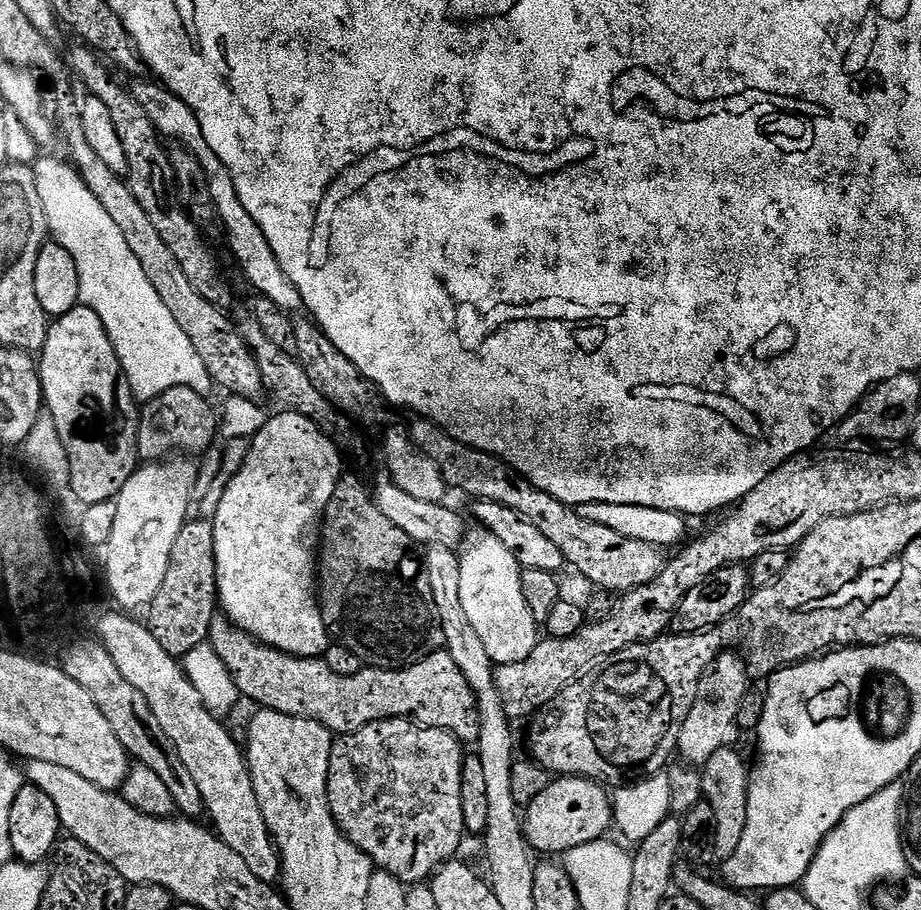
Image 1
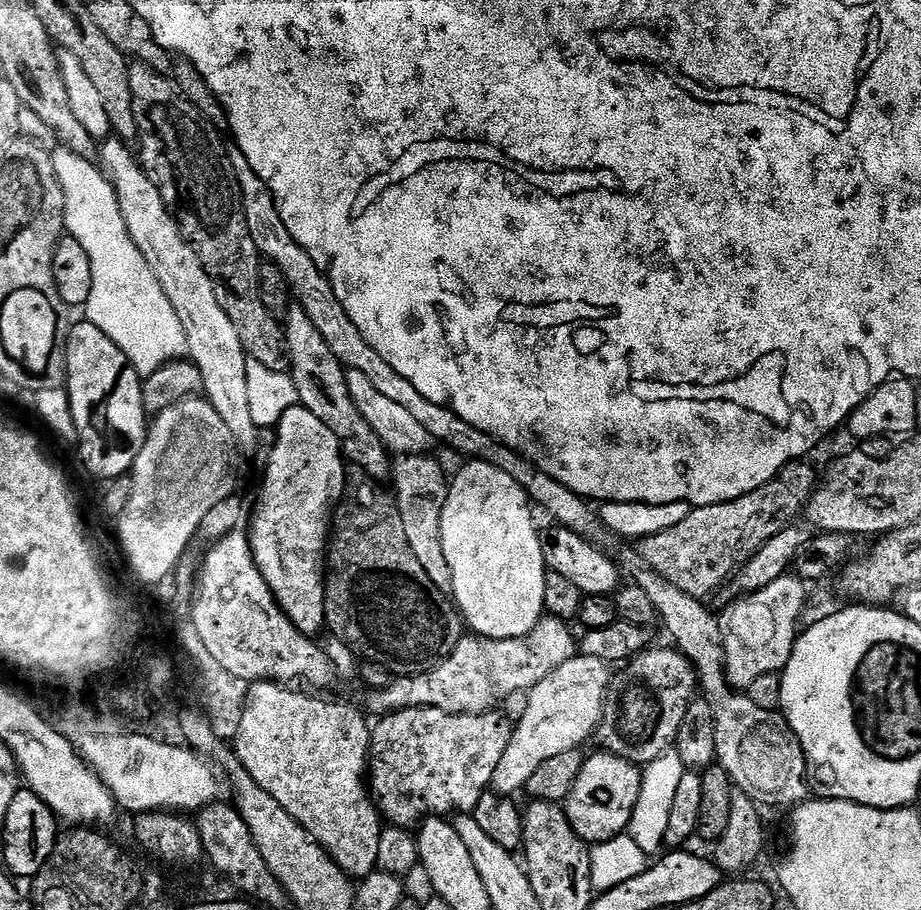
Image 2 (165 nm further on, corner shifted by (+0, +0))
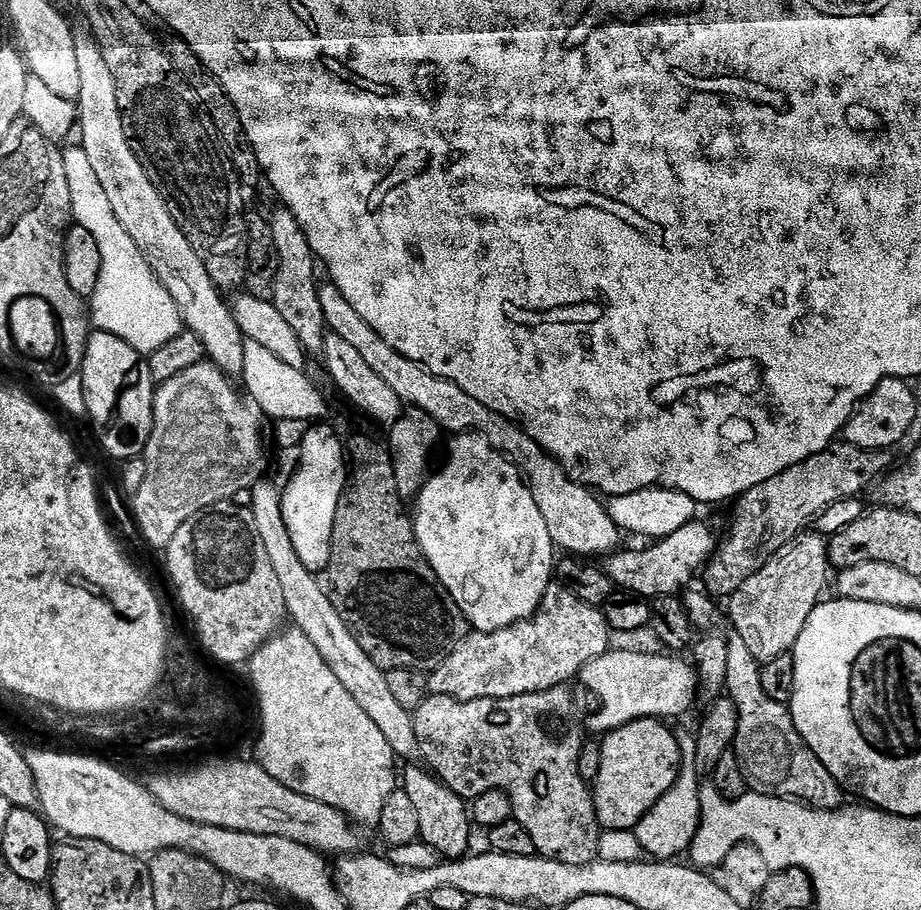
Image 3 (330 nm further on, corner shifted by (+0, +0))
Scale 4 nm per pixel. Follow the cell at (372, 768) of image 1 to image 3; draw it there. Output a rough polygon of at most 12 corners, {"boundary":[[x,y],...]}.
{"boundary":[[568,688],[414,711],[450,791],[504,792],[537,853],[600,854]]}

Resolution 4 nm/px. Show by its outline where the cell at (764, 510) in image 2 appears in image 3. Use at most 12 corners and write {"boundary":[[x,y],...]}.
{"boundary":[[847,442],[744,492],[702,573],[730,598],[893,467]]}

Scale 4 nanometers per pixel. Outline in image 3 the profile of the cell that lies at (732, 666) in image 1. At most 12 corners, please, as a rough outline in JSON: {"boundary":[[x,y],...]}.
{"boundary":[[801,534],[727,601],[758,661],[791,653],[829,587]]}

